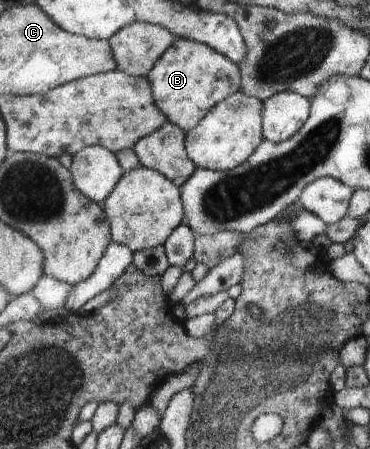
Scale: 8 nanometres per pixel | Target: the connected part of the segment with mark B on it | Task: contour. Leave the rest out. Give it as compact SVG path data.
M179 38L156 63L147 79L153 85L153 97L157 107L166 115L168 121L178 125L184 132L192 131L218 103L241 90L241 68L210 45L192 39Z

